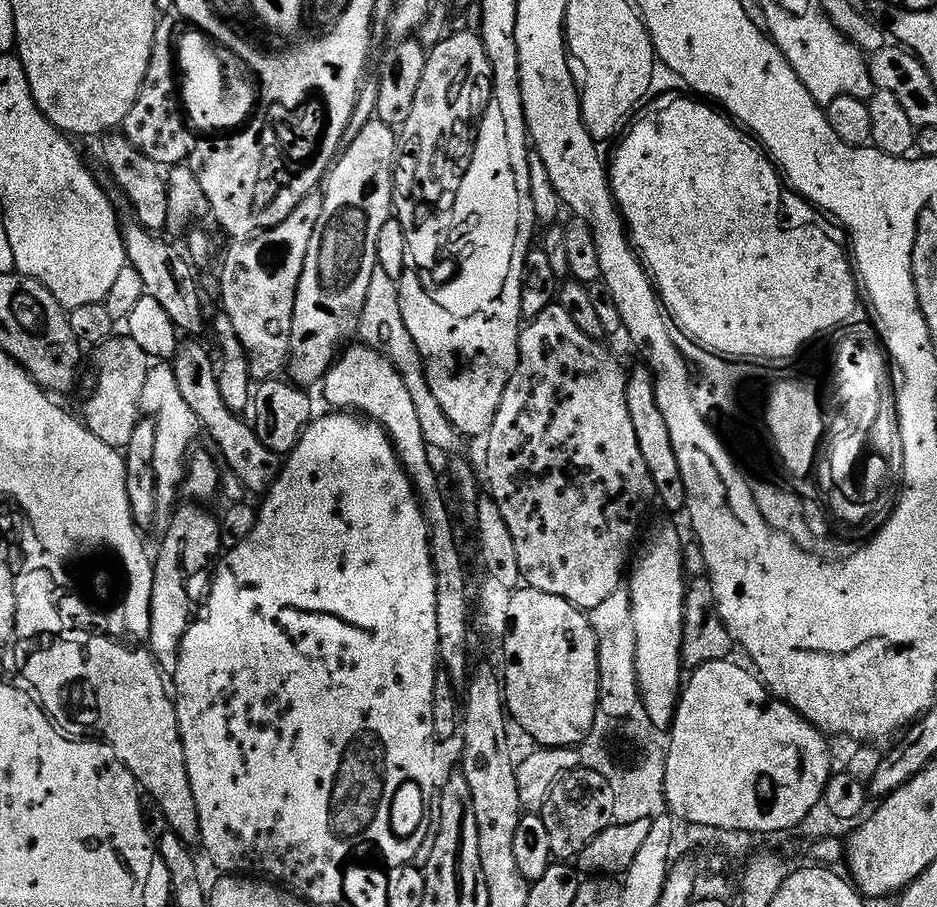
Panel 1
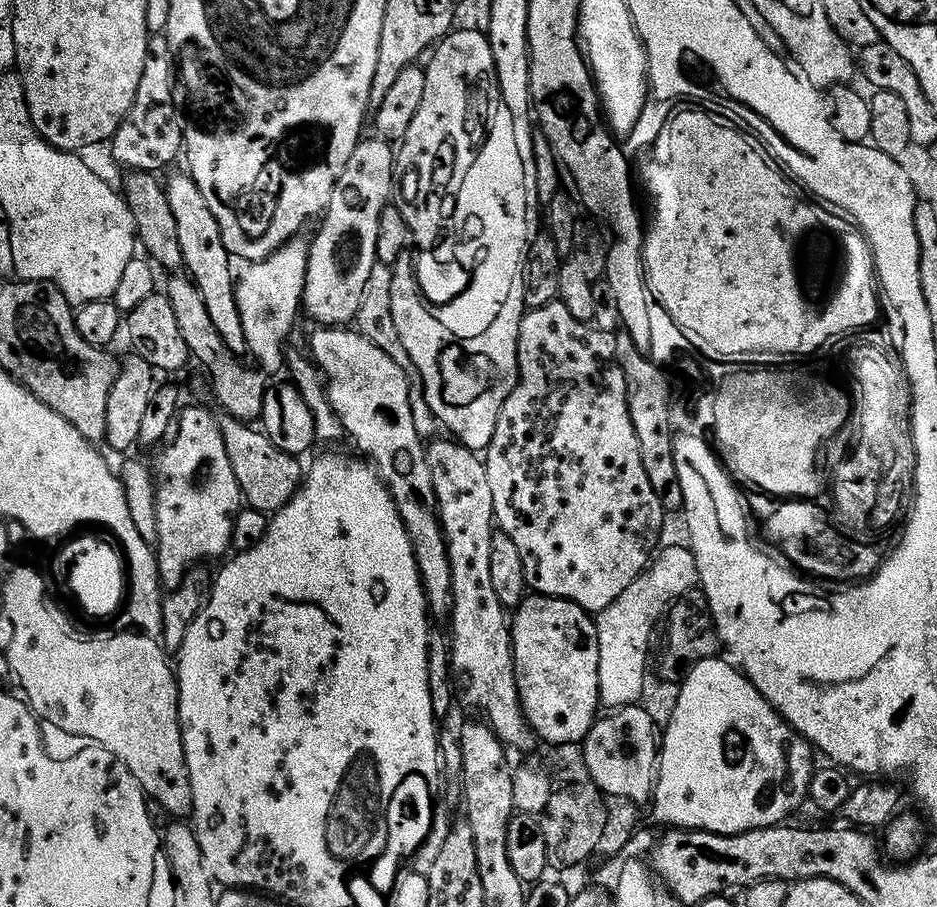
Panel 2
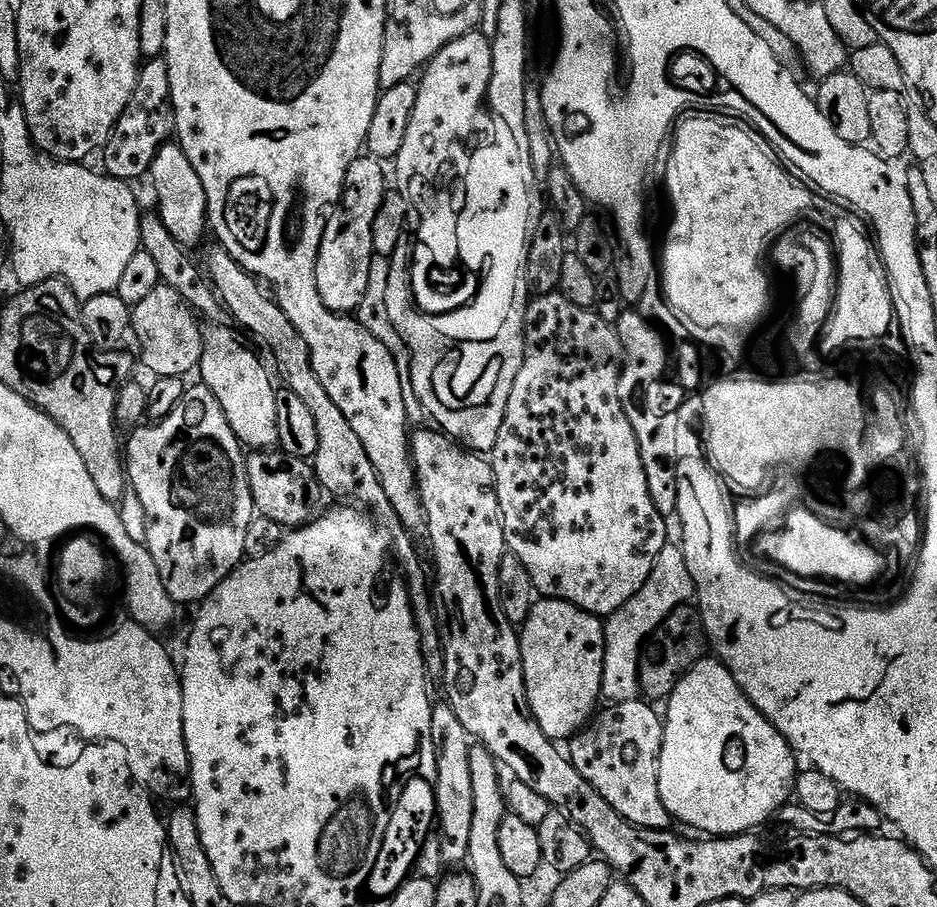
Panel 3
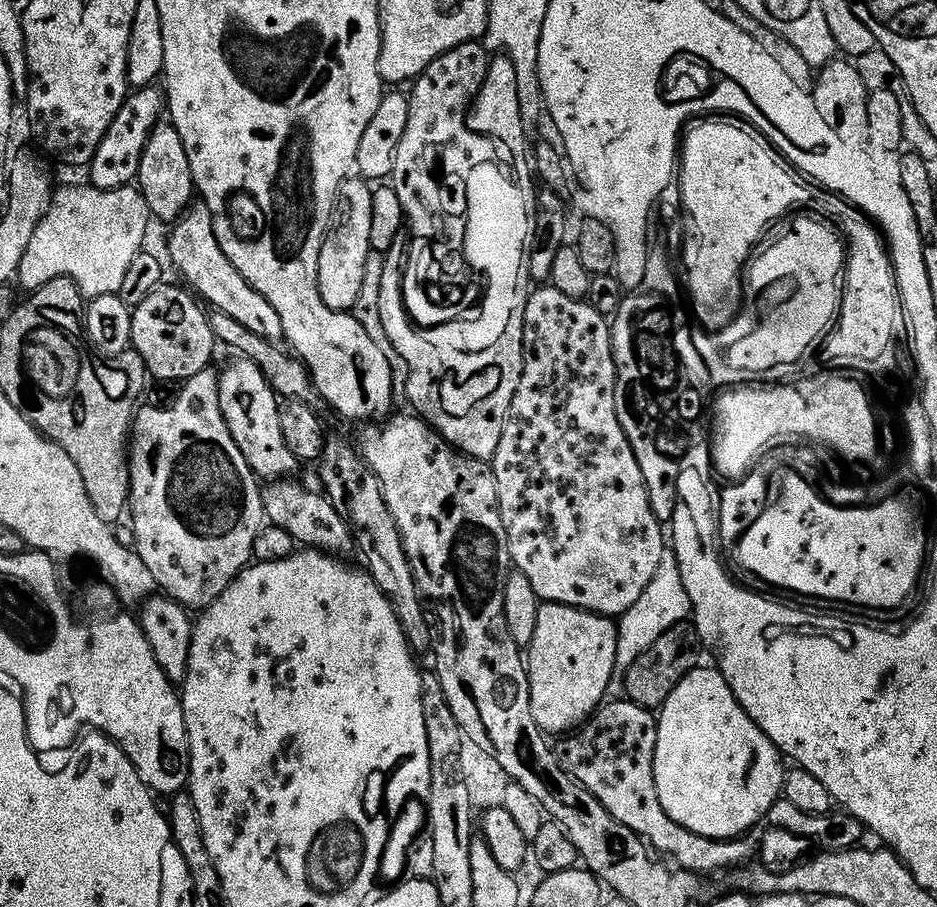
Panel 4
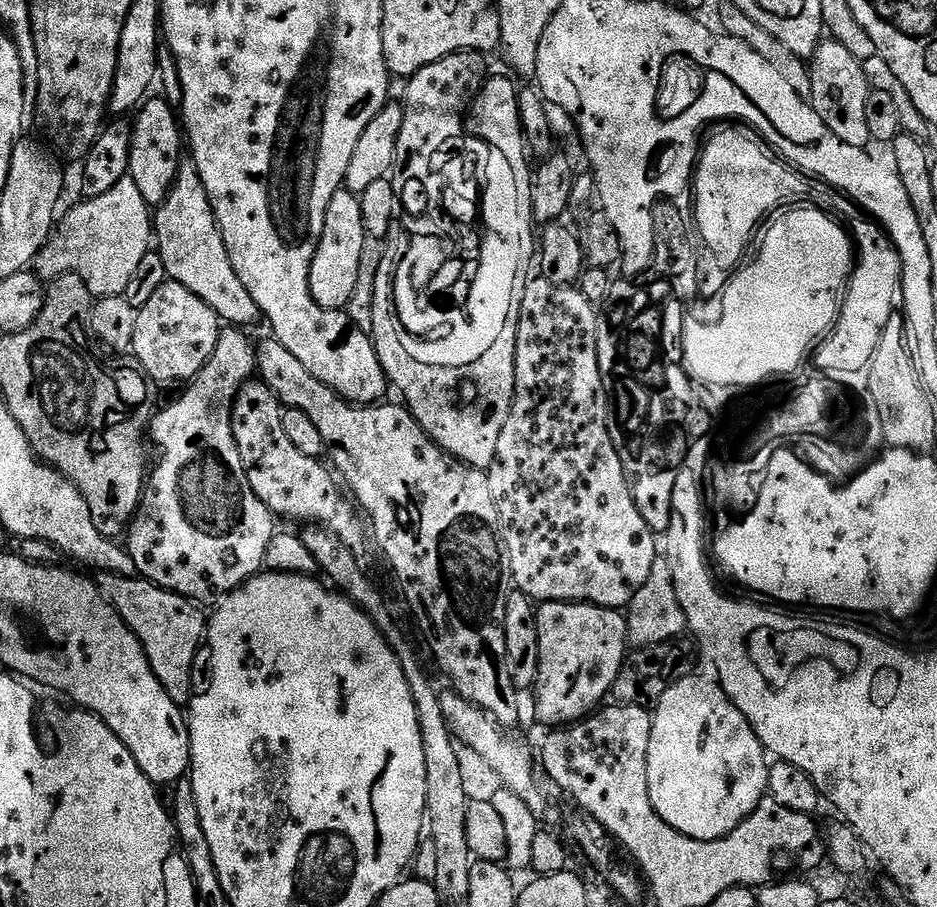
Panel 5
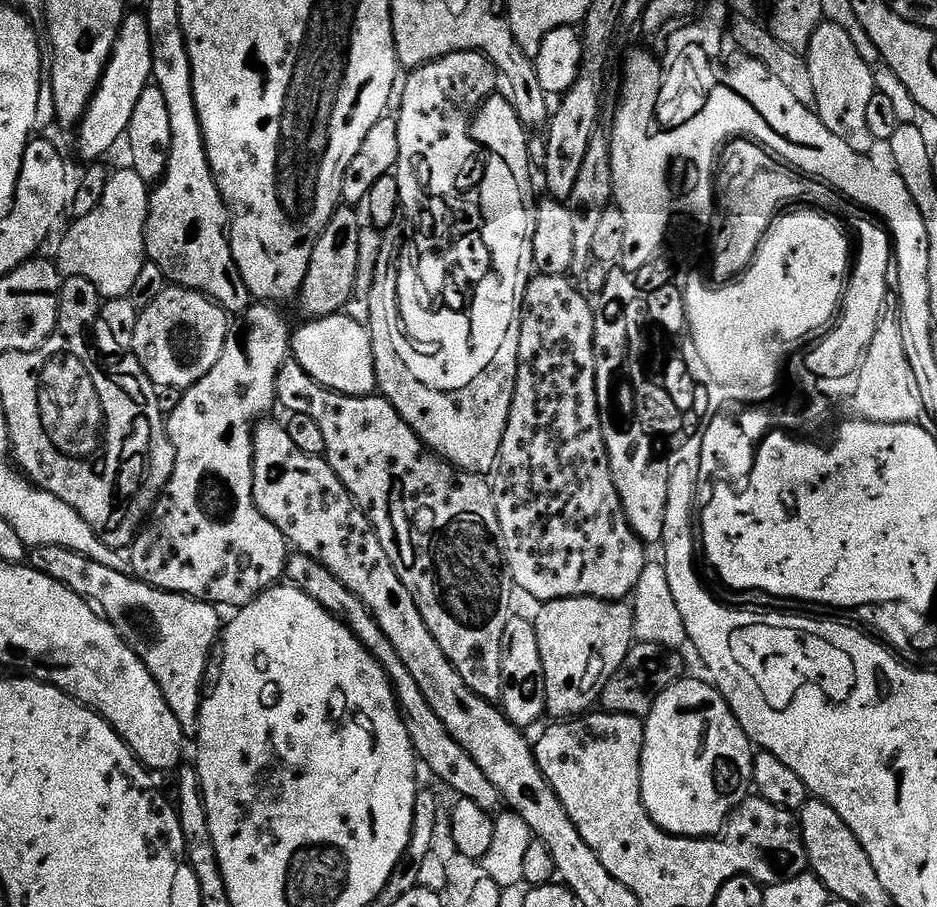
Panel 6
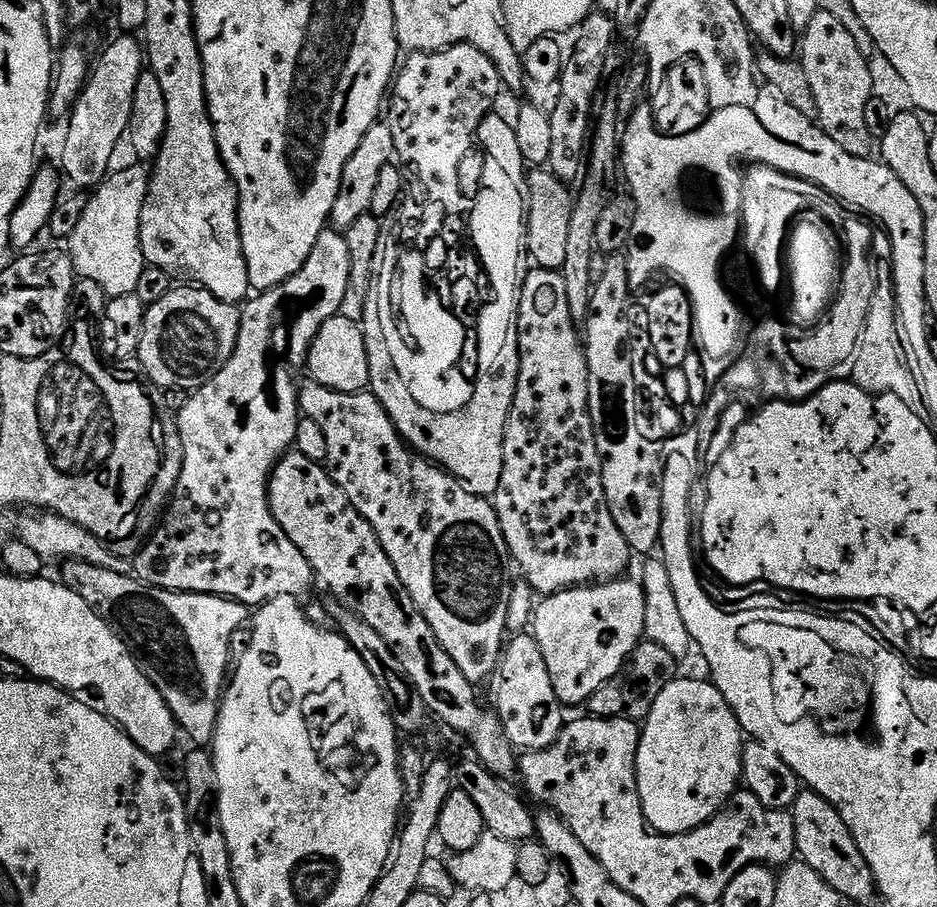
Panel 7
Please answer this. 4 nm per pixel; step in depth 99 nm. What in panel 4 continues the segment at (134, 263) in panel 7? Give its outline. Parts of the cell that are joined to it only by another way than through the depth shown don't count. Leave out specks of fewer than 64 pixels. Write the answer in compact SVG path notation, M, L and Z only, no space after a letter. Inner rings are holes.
M135 187L118 190L64 188L55 193L36 233L22 254L18 284L34 293L60 276L70 278L86 297L114 296L122 290L130 262L145 247L150 213Z

